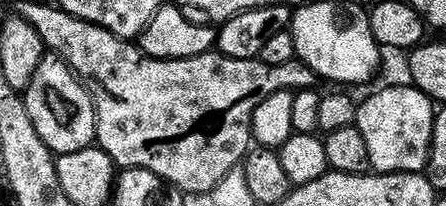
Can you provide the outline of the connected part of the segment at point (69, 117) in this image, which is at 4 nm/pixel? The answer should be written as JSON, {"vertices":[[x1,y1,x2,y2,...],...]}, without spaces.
{"vertices":[[46,52,42,56,23,98,35,131,54,155,87,149,94,144,97,116,89,90,56,53]]}

